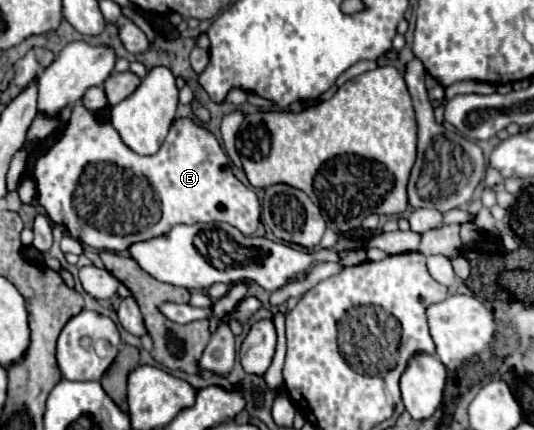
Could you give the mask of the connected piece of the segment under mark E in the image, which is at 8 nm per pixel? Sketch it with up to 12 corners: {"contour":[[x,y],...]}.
{"contour":[[76,103],[38,201],[96,251],[178,223],[260,223],[216,137],[176,119],[156,157]]}

